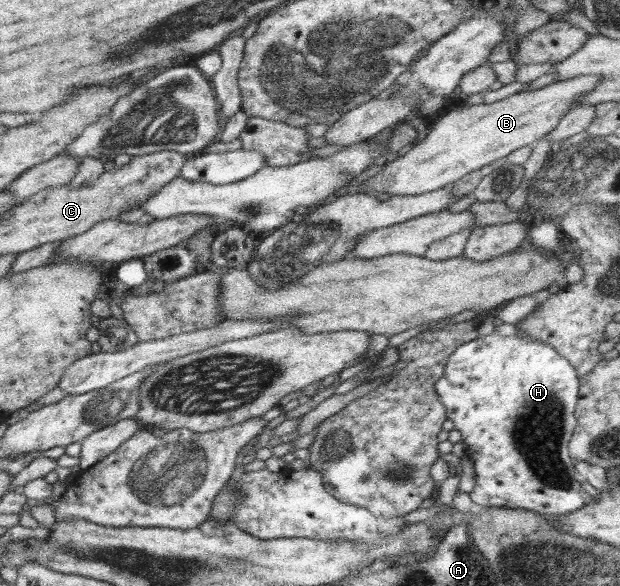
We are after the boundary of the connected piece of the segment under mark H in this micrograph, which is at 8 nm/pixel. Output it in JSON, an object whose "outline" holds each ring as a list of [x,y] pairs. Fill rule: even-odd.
{"outline":[[[494,333],[488,334],[484,338],[466,342],[464,345],[454,349],[454,352],[448,357],[444,372],[438,382],[436,382],[435,387],[440,402],[446,408],[447,419],[452,420],[455,429],[461,432],[461,441],[467,446],[466,455],[473,461],[476,483],[469,495],[472,502],[475,503],[475,507],[526,509],[540,516],[554,516],[580,510],[588,503],[588,498],[585,496],[580,484],[580,477],[575,469],[575,462],[568,450],[570,436],[573,435],[572,432],[574,432],[577,425],[575,412],[580,396],[579,377],[576,375],[575,367],[563,356],[560,356],[557,350],[554,350],[550,345],[542,343],[542,341],[536,341],[536,339],[530,339],[530,337],[524,337],[524,335],[519,336],[516,334],[502,337]]]}

